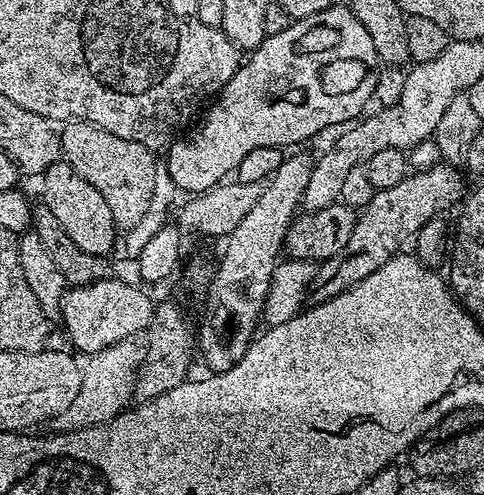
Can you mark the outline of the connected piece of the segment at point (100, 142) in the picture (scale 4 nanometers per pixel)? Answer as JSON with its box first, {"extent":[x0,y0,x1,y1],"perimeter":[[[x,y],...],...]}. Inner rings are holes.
{"extent":[59,120,158,230],"perimeter":[[[83,120],[69,121],[69,126],[59,131],[60,149],[63,161],[69,162],[94,188],[98,188],[102,200],[110,207],[110,216],[121,230],[132,230],[140,221],[145,221],[154,200],[154,184],[158,163],[157,155],[148,147],[134,140],[122,140],[114,132]]]}

